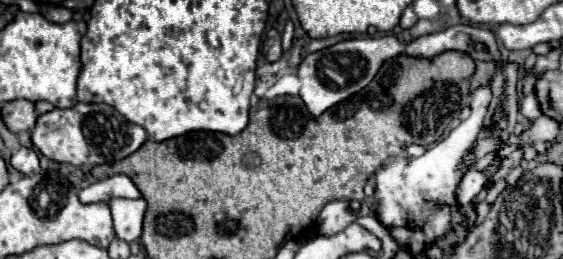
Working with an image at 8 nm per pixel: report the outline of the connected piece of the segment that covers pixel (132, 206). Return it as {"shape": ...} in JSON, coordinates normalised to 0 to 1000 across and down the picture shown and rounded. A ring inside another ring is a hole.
{"shape":[[[199,764],[192,780],[202,842],[202,888],[213,927],[234,934],[252,903],[252,842],[259,819],[259,772],[227,772],[227,764]]]}

